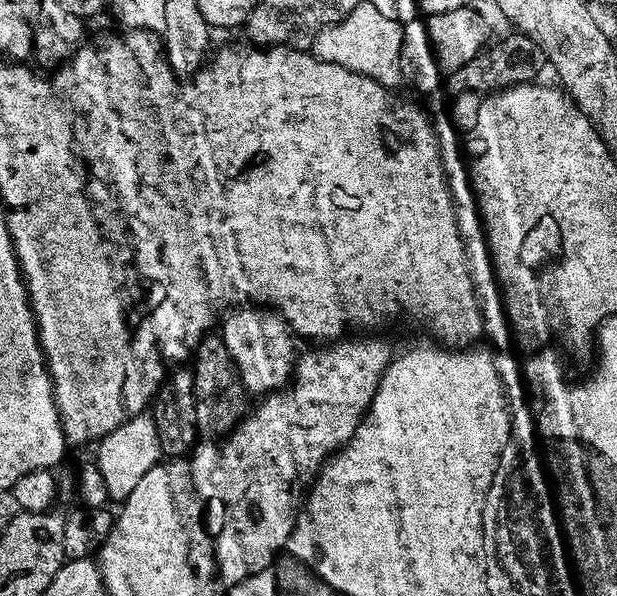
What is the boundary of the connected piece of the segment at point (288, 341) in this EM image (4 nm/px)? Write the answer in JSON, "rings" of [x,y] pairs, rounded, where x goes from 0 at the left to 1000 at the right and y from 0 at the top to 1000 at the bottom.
{"rings":[[[423,512],[379,513],[357,537],[355,560],[368,579],[368,592],[374,592],[387,619],[387,633],[405,664],[428,666],[454,656],[473,638],[478,621],[478,569],[468,554],[468,544],[447,520]]]}

